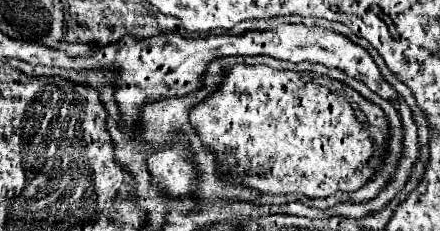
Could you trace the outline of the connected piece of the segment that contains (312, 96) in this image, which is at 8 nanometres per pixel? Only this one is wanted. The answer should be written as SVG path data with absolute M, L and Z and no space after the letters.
M235 65L229 69L229 75L225 75L223 85L207 101L199 103L191 111L189 117L191 117L191 123L195 125L199 137L203 139L203 143L215 151L217 159L223 159L223 167L227 169L229 175L235 175L235 181L241 181L247 187L255 187L263 193L303 193L309 197L327 197L335 191L357 191L359 187L363 187L367 183L367 161L373 155L375 141L365 127L371 127L371 125L373 127L387 127L387 119L377 105L369 103L369 115L363 117L359 113L359 109L355 107L355 101L367 101L367 99L363 99L357 91L343 85L341 81L335 81L329 77L317 77L311 73L297 73L297 71L277 71L277 69L271 69L267 65L253 65L253 67Z

